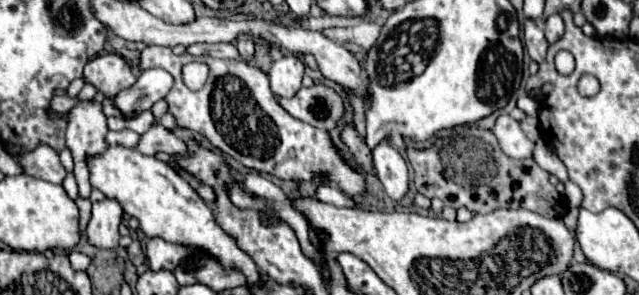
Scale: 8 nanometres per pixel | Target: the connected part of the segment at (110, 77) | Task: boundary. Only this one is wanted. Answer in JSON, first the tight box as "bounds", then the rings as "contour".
{"bounds":[84,53,136,97],"contour":[[[116,53],[98,55],[88,61],[84,67],[84,77],[106,97],[114,97],[120,89],[128,89],[136,81],[128,63]]]}

